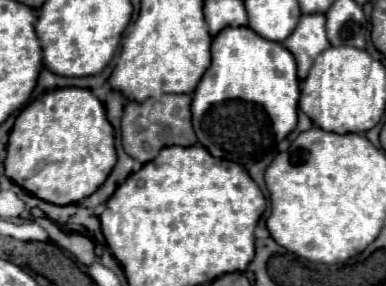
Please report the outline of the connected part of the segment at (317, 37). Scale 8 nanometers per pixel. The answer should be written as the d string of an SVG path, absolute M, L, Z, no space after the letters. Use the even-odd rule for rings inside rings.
M302 14L302 20L294 28L294 32L282 42L286 48L290 48L296 58L300 80L306 78L314 58L330 46L324 24L324 14Z

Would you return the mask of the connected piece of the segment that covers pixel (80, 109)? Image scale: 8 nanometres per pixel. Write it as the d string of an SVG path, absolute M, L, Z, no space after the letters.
M58 88L26 105L16 117L6 152L6 176L40 200L60 206L80 202L96 192L116 164L114 130L106 118L102 102L86 88Z

